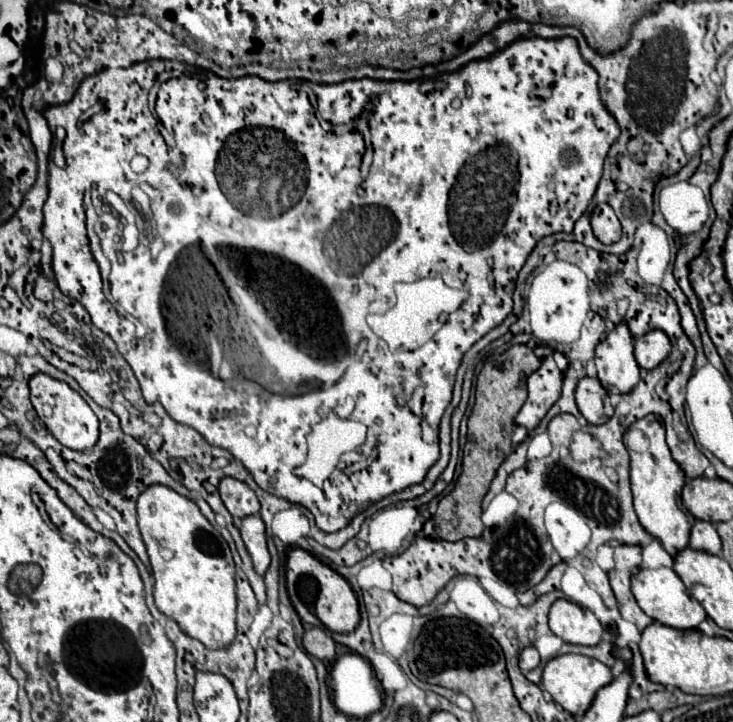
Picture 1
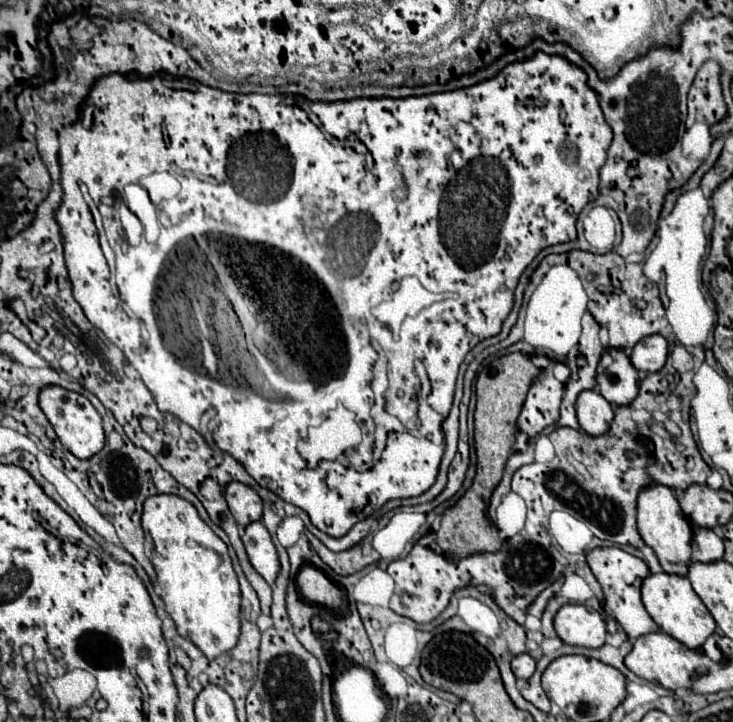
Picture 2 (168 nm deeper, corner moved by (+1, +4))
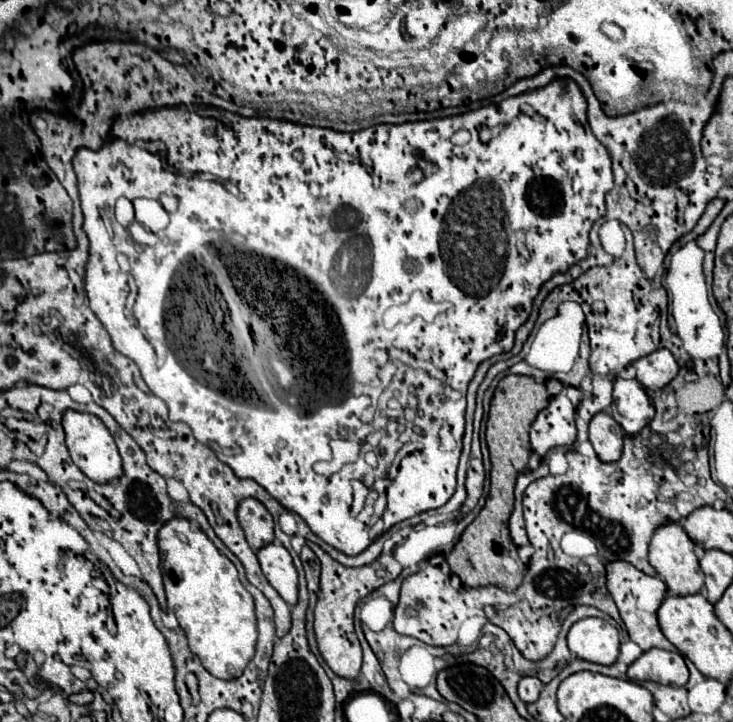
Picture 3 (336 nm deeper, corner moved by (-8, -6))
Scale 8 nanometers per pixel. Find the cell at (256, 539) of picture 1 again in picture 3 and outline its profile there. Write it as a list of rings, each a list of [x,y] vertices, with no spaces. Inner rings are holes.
[[[270,543],[258,551],[258,561],[268,583],[290,607],[294,607],[298,603],[298,573],[290,553],[280,543]]]

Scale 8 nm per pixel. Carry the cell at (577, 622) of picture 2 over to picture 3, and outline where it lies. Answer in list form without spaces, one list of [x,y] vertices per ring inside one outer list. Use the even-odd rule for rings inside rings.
[[[586,617],[574,623],[568,631],[568,647],[578,659],[612,665],[620,653],[620,637],[616,627],[608,621]]]

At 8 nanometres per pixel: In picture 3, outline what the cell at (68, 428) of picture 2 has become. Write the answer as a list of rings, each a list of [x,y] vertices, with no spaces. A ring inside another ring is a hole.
[[[66,411],[66,415],[64,415],[64,431],[66,431],[66,445],[68,445],[72,461],[94,483],[104,485],[104,483],[110,483],[110,481],[118,479],[124,473],[122,471],[122,459],[120,459],[120,453],[116,449],[114,437],[110,435],[106,425],[96,415],[78,413],[78,411]]]

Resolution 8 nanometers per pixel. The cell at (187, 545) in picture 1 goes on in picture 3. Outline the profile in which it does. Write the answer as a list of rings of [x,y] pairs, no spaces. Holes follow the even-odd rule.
[[[182,517],[170,519],[160,529],[158,547],[162,553],[168,609],[172,609],[186,633],[190,651],[214,677],[226,681],[240,677],[254,655],[258,629],[254,599],[240,583],[236,567],[202,531],[194,531],[190,521]]]

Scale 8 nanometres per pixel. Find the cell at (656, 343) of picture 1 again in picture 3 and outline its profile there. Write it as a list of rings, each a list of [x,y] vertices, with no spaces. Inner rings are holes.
[[[656,349],[654,353],[632,361],[632,367],[636,369],[636,381],[646,389],[662,389],[678,373],[678,363],[668,349]]]

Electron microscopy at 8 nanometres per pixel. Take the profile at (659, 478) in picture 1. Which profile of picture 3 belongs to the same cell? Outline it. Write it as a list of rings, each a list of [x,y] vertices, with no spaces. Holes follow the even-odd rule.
[[[668,523],[654,533],[650,543],[650,565],[666,581],[672,595],[694,595],[704,587],[704,573],[700,571],[698,557],[694,555],[694,543],[678,523]]]

